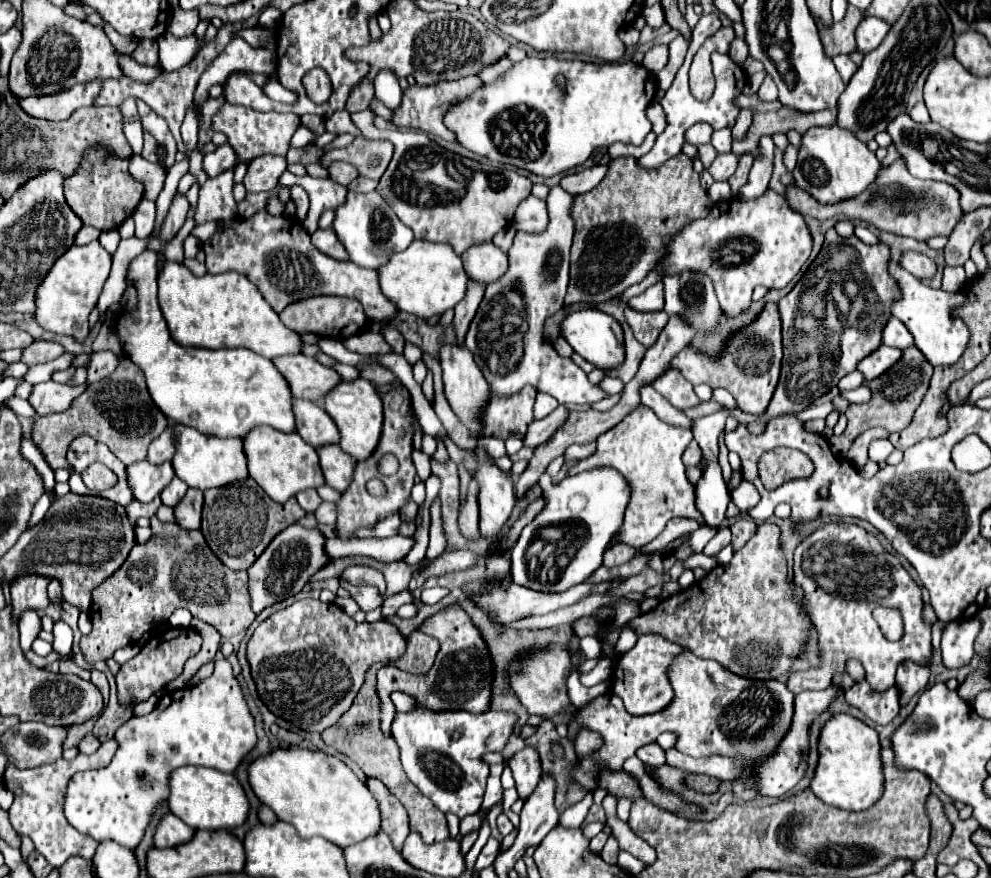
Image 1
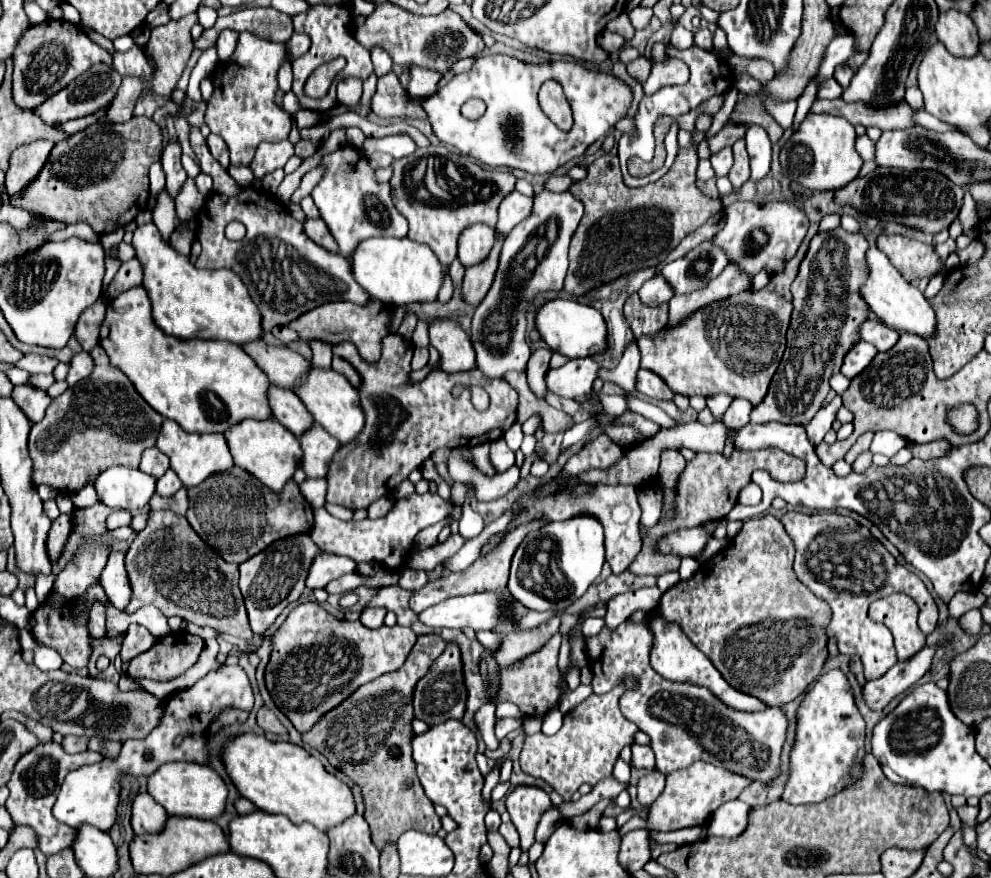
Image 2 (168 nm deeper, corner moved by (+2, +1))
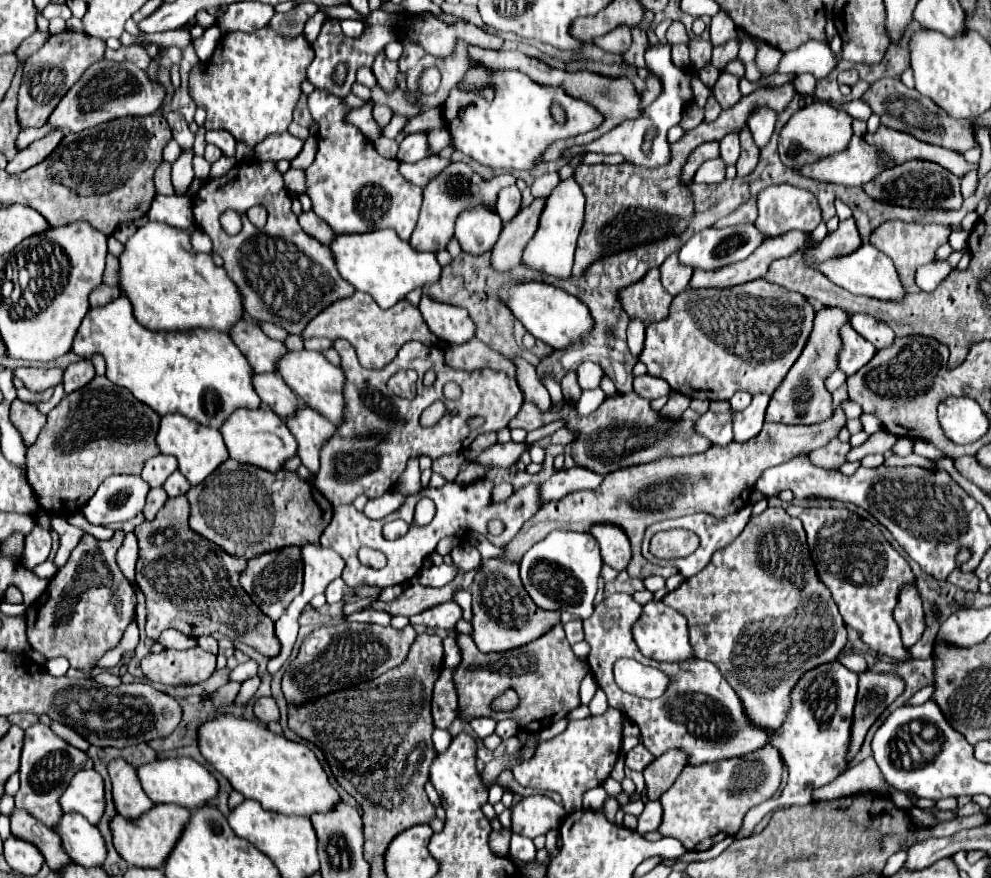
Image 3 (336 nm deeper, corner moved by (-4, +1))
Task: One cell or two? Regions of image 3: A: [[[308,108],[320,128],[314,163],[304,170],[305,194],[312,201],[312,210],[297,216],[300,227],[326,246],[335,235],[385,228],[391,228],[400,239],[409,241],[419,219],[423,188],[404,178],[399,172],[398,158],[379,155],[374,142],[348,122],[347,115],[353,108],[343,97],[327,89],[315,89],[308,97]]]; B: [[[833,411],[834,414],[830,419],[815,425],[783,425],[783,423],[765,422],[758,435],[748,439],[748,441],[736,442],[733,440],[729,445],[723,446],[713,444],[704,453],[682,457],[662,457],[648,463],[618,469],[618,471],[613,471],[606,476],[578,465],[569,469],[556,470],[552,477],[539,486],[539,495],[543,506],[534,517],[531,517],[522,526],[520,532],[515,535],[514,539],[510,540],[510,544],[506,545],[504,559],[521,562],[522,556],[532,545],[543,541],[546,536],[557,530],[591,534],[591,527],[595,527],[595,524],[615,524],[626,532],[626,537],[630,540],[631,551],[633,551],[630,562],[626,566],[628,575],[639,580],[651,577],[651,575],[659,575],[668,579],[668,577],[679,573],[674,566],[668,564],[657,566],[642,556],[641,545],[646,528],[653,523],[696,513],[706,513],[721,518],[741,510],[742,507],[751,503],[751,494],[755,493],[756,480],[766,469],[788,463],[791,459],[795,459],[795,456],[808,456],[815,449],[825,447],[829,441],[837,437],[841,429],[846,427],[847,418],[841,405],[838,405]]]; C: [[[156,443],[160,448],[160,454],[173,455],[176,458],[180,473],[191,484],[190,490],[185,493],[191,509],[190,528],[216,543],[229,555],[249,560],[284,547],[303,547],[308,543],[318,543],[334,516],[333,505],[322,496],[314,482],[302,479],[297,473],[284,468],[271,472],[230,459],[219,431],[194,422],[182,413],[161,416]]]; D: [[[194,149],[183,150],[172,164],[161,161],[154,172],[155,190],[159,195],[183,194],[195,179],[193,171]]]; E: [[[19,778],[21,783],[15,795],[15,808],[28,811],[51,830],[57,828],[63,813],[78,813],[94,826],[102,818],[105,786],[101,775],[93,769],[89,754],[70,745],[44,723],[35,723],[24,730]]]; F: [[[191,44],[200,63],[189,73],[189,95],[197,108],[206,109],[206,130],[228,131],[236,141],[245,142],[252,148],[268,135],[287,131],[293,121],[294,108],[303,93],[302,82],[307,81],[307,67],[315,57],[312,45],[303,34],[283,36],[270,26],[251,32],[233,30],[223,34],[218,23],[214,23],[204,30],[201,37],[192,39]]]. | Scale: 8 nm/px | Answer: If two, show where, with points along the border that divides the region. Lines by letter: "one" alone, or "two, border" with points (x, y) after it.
A: two, border (310, 210), (321, 218), (335, 234)
B: two, border (603, 476), (601, 482), (595, 488), (574, 490), (560, 498), (549, 500), (543, 504)
C: two, border (228, 458), (198, 484), (191, 486)
D: two, border (171, 164), (170, 178), (175, 191)
E: two, border (92, 769), (80, 770), (69, 781), (58, 799), (59, 807), (63, 812)
F: two, border (223, 34), (209, 58), (200, 62)

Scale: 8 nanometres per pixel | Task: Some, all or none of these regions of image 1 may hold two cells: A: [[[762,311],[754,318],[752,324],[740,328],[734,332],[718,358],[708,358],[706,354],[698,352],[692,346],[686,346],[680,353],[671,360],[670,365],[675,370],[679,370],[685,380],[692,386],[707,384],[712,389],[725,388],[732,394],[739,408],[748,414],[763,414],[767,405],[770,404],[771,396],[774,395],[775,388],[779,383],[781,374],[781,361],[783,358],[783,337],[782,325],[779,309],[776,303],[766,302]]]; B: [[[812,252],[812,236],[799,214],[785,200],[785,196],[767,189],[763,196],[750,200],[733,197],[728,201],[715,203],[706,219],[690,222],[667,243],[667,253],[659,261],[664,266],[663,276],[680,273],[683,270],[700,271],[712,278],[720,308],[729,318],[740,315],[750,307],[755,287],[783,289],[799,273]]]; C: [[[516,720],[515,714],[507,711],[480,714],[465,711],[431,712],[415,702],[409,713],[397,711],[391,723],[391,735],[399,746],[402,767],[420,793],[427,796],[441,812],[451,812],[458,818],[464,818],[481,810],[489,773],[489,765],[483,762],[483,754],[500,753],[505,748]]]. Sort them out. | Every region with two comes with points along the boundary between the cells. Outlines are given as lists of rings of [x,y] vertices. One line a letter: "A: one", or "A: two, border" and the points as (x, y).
A: one
B: one
C: one

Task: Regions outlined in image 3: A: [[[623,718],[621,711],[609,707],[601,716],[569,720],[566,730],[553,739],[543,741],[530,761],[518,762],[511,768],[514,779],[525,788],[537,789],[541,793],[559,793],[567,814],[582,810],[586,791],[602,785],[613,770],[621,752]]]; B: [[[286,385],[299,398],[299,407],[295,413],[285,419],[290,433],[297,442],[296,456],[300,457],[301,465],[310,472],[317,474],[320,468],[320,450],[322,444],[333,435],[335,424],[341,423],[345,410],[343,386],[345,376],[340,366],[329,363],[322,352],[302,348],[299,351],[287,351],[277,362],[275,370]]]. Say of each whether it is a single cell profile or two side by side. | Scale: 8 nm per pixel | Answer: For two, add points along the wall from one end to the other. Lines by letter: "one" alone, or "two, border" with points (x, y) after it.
A: one
B: two, border (300, 401), (315, 409), (334, 424)

